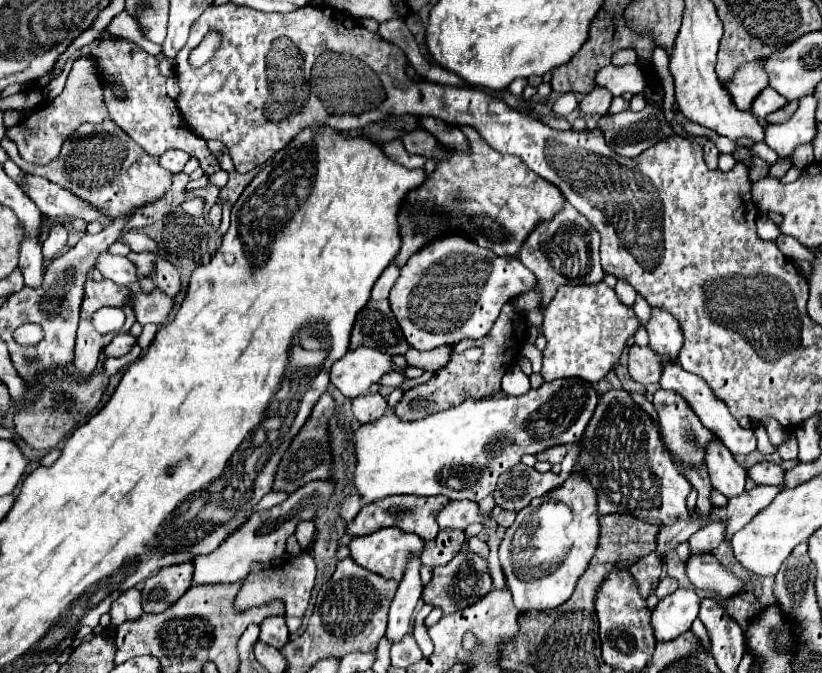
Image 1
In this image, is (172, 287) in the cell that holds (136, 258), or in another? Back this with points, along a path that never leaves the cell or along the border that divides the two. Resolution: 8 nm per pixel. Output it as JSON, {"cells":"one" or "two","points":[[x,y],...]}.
{"cells":"two","points":[[153,277],[156,262],[158,262],[160,258]]}

